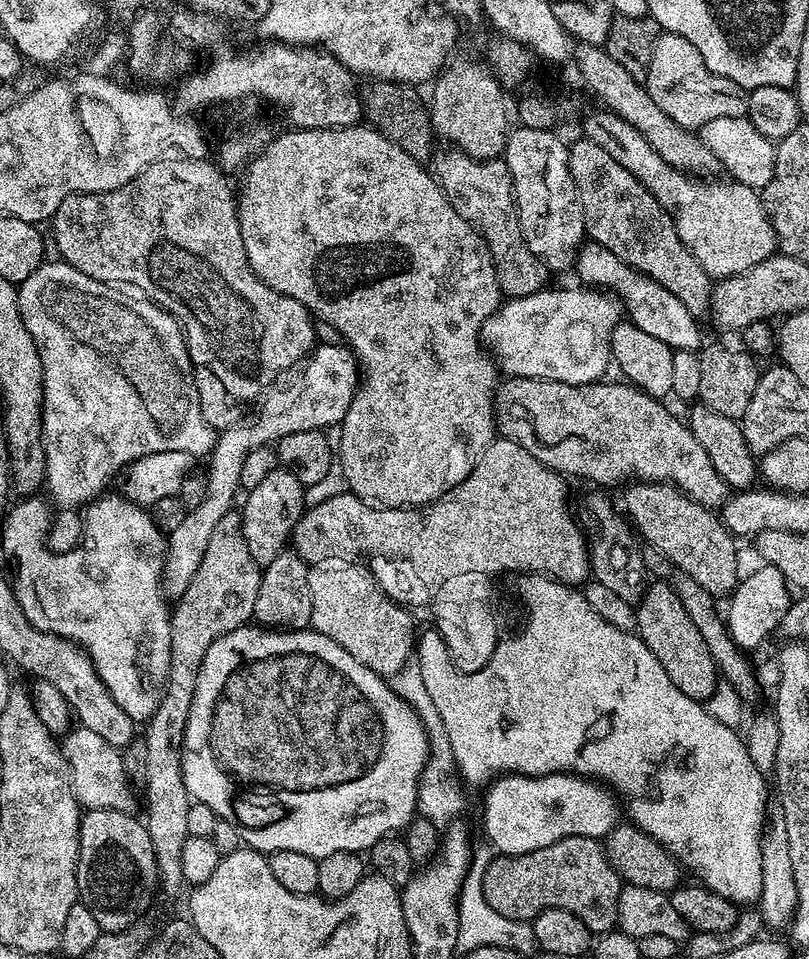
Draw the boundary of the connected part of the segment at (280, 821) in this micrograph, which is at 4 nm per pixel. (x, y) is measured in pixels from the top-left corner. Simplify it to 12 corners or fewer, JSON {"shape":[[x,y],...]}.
{"shape":[[315,630],[206,650],[178,745],[257,852],[367,853],[420,715]]}

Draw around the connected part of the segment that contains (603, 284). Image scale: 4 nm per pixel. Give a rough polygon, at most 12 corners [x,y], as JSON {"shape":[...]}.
{"shape":[[585,243],[574,272],[607,290],[638,330],[701,347],[697,317],[666,286]]}

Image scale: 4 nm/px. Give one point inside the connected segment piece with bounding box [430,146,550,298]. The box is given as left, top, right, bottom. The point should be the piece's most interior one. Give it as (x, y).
(481, 190)

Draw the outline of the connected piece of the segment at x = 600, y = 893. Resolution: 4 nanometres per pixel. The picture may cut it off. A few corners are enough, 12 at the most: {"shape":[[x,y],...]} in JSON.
{"shape":[[594,836],[497,855],[486,902],[530,922],[617,927],[620,875]]}

